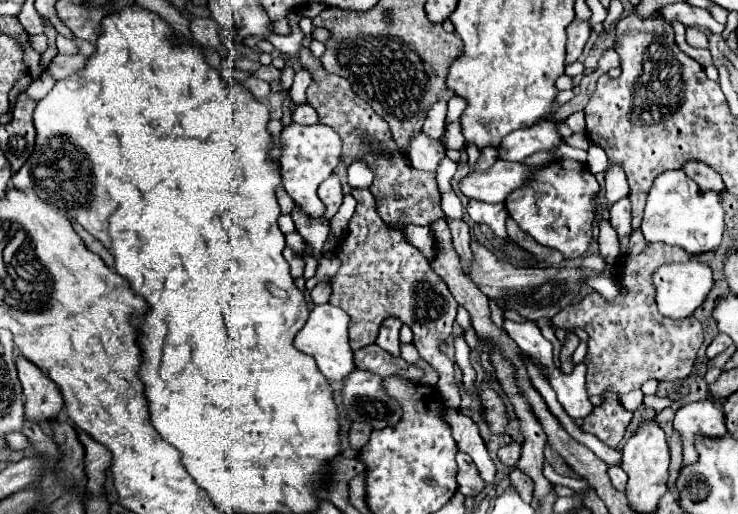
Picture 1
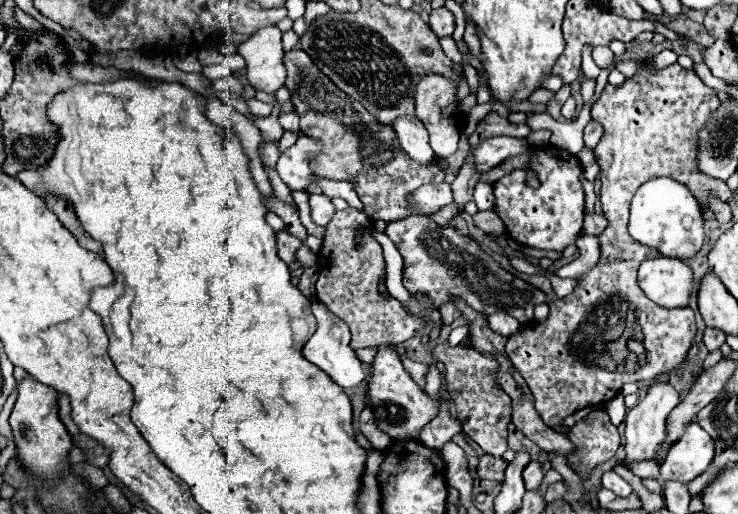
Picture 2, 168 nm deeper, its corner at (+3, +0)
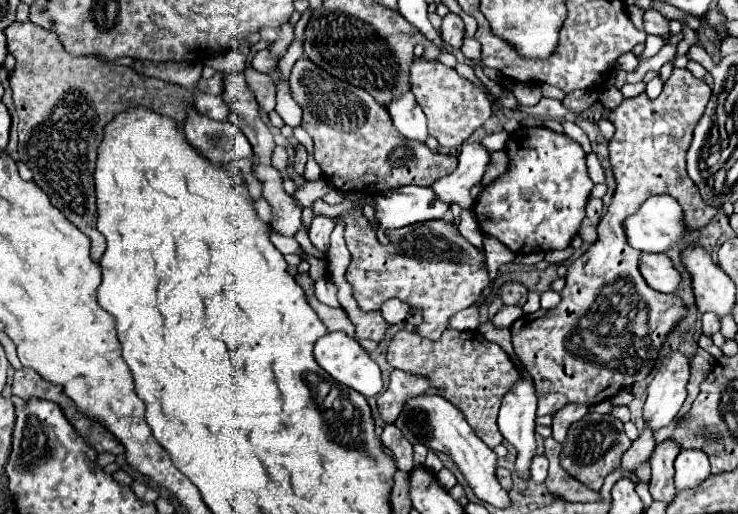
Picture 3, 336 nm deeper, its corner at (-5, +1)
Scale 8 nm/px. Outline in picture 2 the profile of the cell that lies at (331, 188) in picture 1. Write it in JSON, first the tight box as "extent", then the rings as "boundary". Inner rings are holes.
{"extent":[310,194,336,226],"boundary":[[[310,194],[310,208],[312,208],[312,220],[318,226],[328,226],[328,222],[336,214],[336,208],[326,194]]]}

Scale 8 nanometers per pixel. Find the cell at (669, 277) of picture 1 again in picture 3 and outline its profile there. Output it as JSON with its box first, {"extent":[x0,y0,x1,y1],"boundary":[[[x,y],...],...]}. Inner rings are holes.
{"extent":[638,253,680,293],"boundary":[[[642,253],[638,265],[648,287],[660,293],[674,293],[680,283],[680,273],[674,269],[670,259],[664,253]]]}

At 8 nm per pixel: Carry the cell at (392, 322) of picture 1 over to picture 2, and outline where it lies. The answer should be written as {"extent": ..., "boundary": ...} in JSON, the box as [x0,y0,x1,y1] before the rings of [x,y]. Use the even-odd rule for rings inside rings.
{"extent":[366,344,438,440],"boundary":[[[380,344],[376,358],[372,362],[372,374],[368,380],[368,390],[366,390],[366,404],[372,408],[376,426],[386,432],[394,440],[402,438],[416,438],[422,430],[424,424],[428,424],[432,418],[438,414],[438,400],[432,400],[426,396],[426,392],[416,386],[416,382],[408,376],[404,370],[394,344]]]}

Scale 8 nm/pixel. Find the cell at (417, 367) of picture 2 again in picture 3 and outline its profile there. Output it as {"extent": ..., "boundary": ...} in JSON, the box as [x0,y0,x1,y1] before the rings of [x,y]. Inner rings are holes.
{"extent":[378,369,430,423],"boundary":[[[394,369],[390,373],[388,389],[378,397],[378,409],[386,423],[394,423],[406,401],[416,395],[426,395],[430,391],[428,379],[420,379],[418,375],[408,375],[404,371]]]}

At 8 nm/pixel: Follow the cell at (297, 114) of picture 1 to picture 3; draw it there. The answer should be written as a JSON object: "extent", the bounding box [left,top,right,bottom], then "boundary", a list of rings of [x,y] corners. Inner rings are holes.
{"extent":[272,147,288,171],"boundary":[[[276,147],[274,153],[272,153],[272,165],[274,165],[278,171],[286,171],[286,169],[288,169],[288,149]]]}

